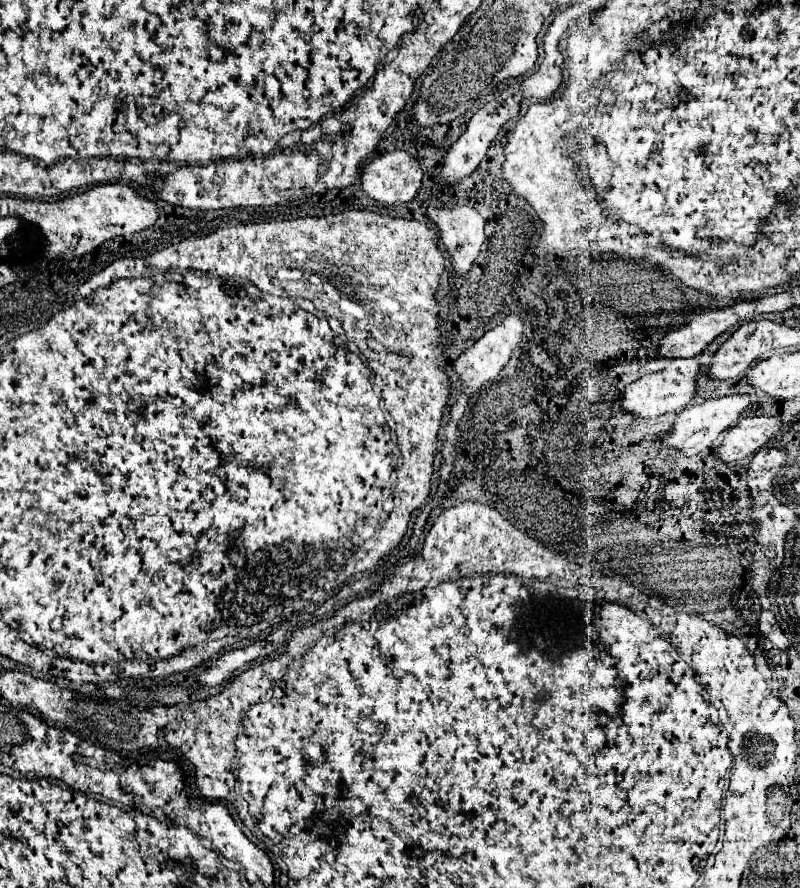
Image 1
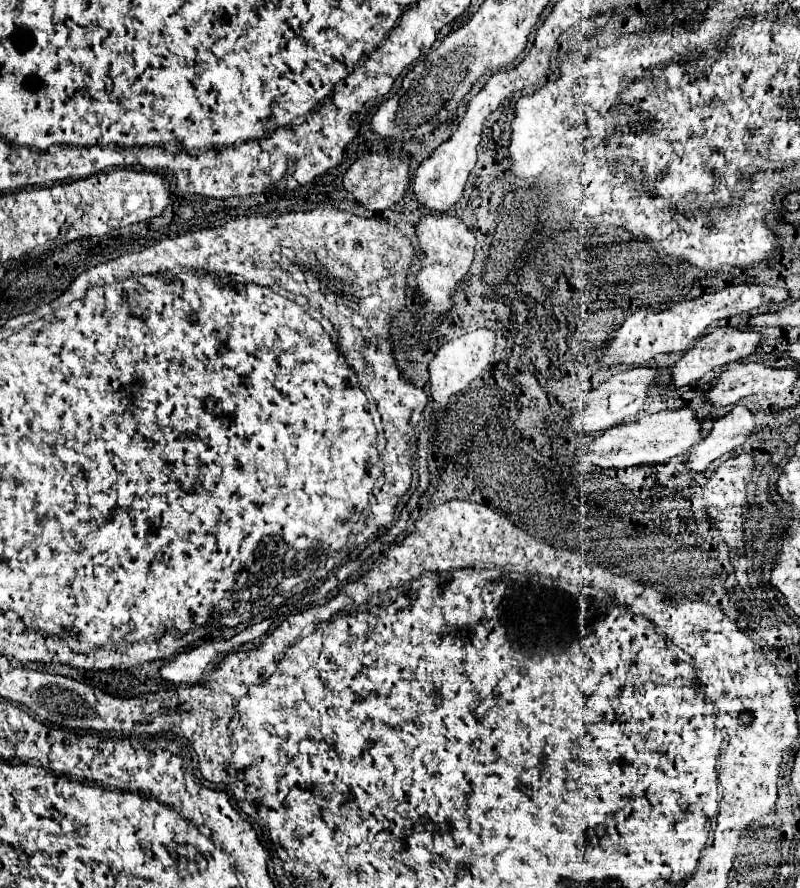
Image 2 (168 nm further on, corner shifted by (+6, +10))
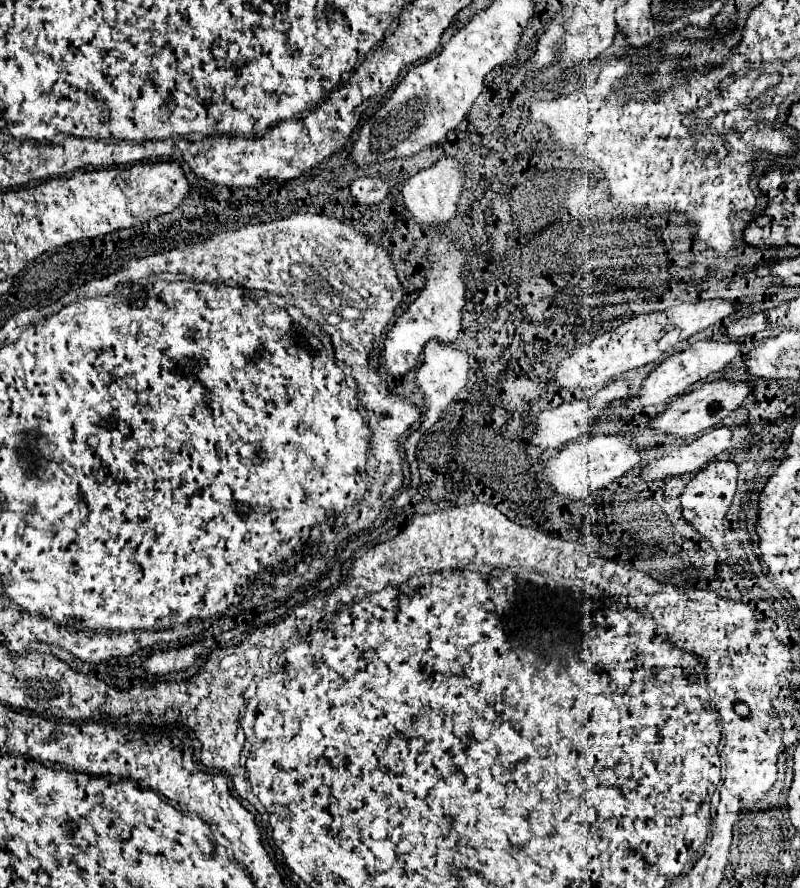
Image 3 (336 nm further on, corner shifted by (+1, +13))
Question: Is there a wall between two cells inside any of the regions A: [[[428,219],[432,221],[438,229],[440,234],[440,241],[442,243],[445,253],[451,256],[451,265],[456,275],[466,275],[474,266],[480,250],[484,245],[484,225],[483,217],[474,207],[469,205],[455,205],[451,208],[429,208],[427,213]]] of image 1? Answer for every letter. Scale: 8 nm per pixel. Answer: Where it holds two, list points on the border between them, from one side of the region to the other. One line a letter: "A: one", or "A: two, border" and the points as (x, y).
A: one

